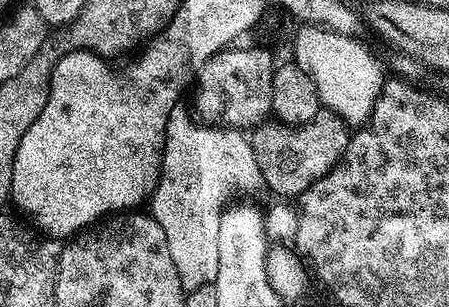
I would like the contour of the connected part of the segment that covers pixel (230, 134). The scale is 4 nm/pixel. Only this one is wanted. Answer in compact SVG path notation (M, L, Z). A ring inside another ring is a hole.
M178 104L170 111L166 127L166 144L162 146L162 174L158 186L148 201L149 212L164 230L164 239L168 239L168 251L172 254L172 263L176 263L176 275L180 275L183 289L189 291L196 287L212 285L218 270L218 236L220 221L233 197L241 193L254 193L263 188L260 167L256 163L250 137L241 129L215 127L192 121L189 108Z

